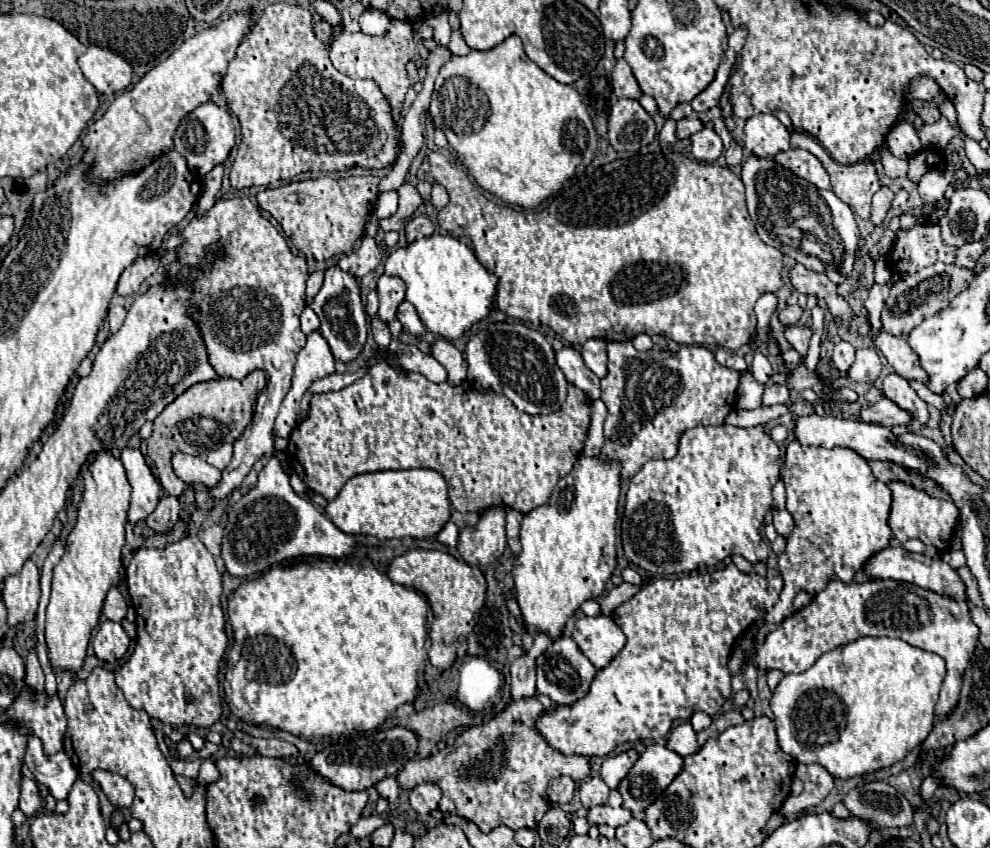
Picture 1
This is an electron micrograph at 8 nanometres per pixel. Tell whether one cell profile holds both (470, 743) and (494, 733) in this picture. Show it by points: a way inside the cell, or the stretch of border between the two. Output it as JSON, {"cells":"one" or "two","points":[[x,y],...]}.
{"cells":"one","points":[[484,741]]}

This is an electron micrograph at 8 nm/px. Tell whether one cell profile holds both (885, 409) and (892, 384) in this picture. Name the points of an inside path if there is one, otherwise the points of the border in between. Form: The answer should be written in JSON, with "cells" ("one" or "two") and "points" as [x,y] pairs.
{"cells":"two","points":[[884,396],[899,404],[899,407],[902,407],[905,411],[910,411],[912,416]]}

